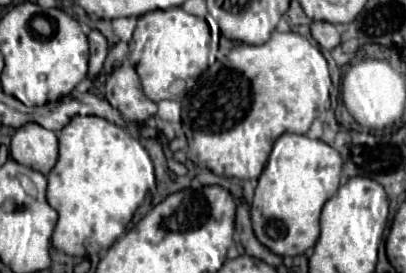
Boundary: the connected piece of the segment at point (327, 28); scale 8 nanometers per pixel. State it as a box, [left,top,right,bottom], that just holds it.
[311,22,341,50]

